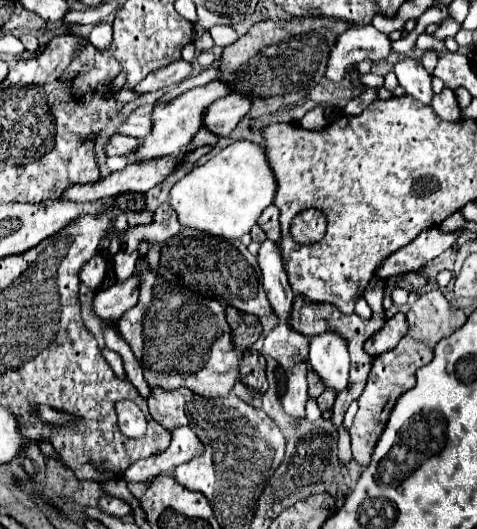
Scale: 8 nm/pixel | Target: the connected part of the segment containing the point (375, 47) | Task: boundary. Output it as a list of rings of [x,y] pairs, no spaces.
[[[372,24],[368,26],[350,26],[346,32],[342,32],[336,38],[336,44],[330,52],[326,78],[332,82],[340,82],[344,78],[348,66],[362,62],[364,58],[370,58],[372,62],[378,62],[390,54],[390,38],[382,32],[378,32]]]

